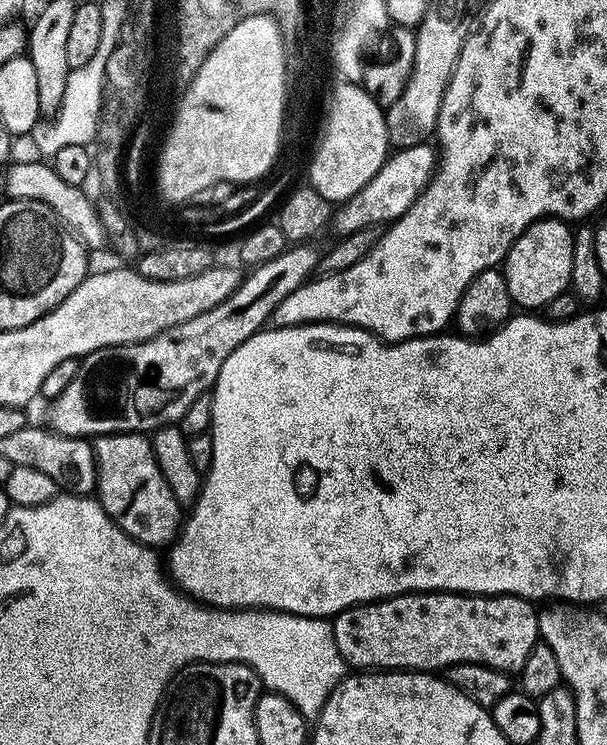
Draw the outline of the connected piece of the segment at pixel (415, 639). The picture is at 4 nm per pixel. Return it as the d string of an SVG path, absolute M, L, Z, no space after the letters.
M405 594L367 606L349 608L335 617L336 641L344 663L352 670L372 670L383 658L396 670L436 674L441 670L436 660L416 660L423 652L437 652L452 664L481 664L500 672L524 671L532 649L541 643L540 618L533 601L522 596L470 596L467 594Z

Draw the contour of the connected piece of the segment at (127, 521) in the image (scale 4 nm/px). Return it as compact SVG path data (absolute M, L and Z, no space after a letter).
M117 433L99 437L94 447L99 470L96 496L102 509L109 516L120 518L118 523L123 531L145 547L155 548L174 540L180 528L175 514L179 499L160 469L151 441L141 433Z

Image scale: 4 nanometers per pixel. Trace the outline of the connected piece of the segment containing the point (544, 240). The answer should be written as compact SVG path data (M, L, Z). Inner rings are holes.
M540 220L536 224L531 224L518 238L518 242L508 252L508 259L503 265L504 281L508 284L508 289L512 295L513 305L522 307L524 310L536 310L532 308L547 309L549 304L554 302L554 298L565 295L569 291L572 282L572 271L574 270L574 246L576 237L573 229L563 220Z

